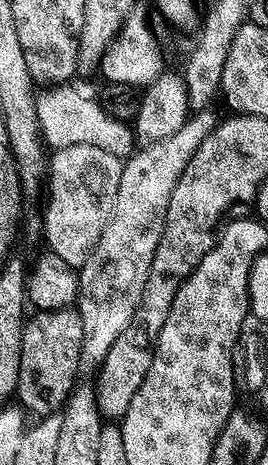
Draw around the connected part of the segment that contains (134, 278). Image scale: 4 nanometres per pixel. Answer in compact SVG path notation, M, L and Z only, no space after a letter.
M208 108L195 111L184 121L182 128L174 132L174 136L165 136L163 140L141 145L124 162L122 180L118 183L118 196L114 200L110 220L90 260L86 260L86 264L78 270L78 309L84 329L84 343L80 353L81 371L87 372L103 365L106 352L110 352L114 340L118 340L122 328L130 324L142 300L142 288L146 288L146 276L164 231L170 192L174 192L178 176L182 176L186 164L190 164L190 156L198 152L198 144L202 144L202 140L206 140L206 136L210 136L218 124L218 118L211 112Z

